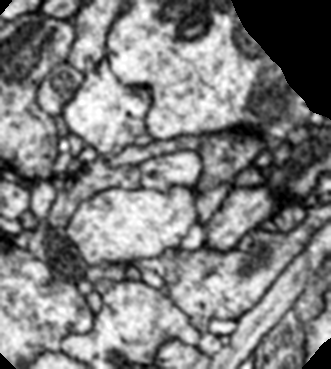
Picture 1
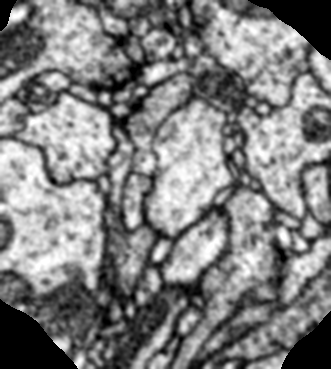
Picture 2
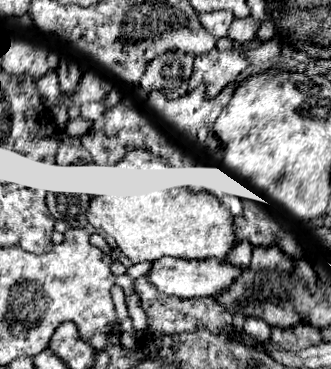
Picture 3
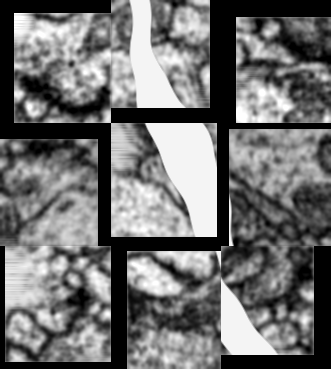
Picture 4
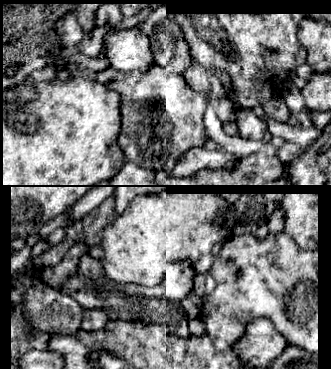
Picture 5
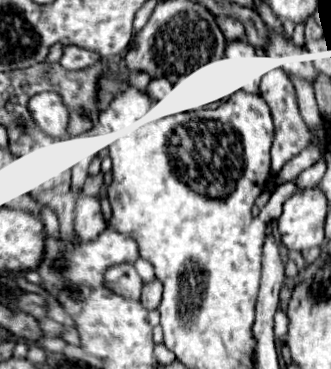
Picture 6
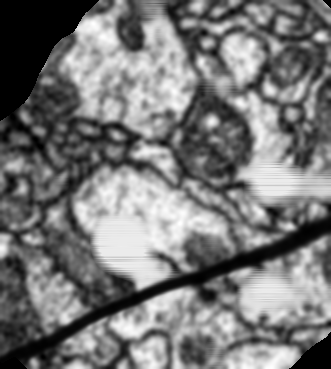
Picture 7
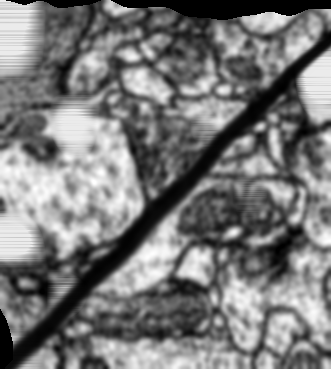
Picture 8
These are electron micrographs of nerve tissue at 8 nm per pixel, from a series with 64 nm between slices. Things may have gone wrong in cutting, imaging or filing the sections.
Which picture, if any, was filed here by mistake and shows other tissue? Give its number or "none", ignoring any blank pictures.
6

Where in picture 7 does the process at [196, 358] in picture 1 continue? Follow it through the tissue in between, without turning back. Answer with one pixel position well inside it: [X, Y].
[152, 354]

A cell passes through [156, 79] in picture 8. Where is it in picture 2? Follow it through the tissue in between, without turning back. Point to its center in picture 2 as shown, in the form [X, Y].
[1, 121]

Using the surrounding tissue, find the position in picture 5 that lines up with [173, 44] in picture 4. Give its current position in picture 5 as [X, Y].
[144, 66]

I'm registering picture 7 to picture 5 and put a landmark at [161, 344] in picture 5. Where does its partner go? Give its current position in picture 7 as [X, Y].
[63, 297]

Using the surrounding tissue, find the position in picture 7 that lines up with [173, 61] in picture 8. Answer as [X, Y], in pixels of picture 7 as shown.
[293, 54]

